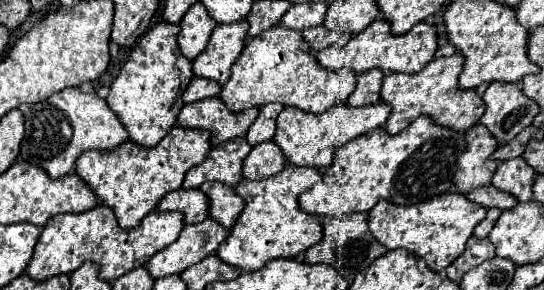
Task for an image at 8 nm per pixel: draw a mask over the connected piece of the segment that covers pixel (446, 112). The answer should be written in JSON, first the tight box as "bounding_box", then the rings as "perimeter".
{"bounding_box":[381,53,485,135],"perimeter":[[[455,53],[451,57],[433,59],[431,63],[427,63],[425,69],[421,69],[415,75],[385,75],[381,87],[381,101],[391,107],[391,115],[383,129],[389,135],[395,135],[409,123],[413,123],[419,115],[427,115],[433,119],[433,123],[441,123],[441,127],[449,127],[453,131],[467,131],[469,127],[477,125],[485,111],[485,103],[477,95],[477,91],[457,91],[457,75],[461,73],[461,67],[463,59]]]}

